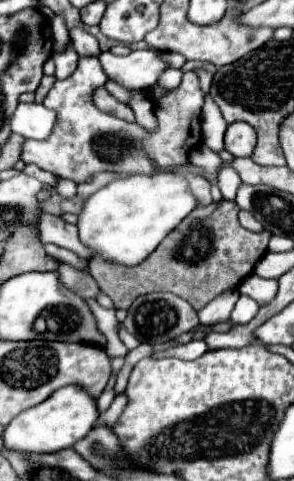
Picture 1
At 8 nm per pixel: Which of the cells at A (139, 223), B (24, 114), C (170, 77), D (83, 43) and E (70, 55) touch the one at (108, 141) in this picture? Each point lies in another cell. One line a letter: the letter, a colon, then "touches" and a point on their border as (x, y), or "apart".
A: touches (149, 174)
B: touches (53, 127)
C: touches (180, 83)
D: touches (89, 56)
E: touches (71, 73)

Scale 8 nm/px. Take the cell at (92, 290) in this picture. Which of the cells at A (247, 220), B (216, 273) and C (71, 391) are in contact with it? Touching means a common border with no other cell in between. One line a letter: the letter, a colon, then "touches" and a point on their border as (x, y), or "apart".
A: apart
B: touches (94, 280)
C: apart

